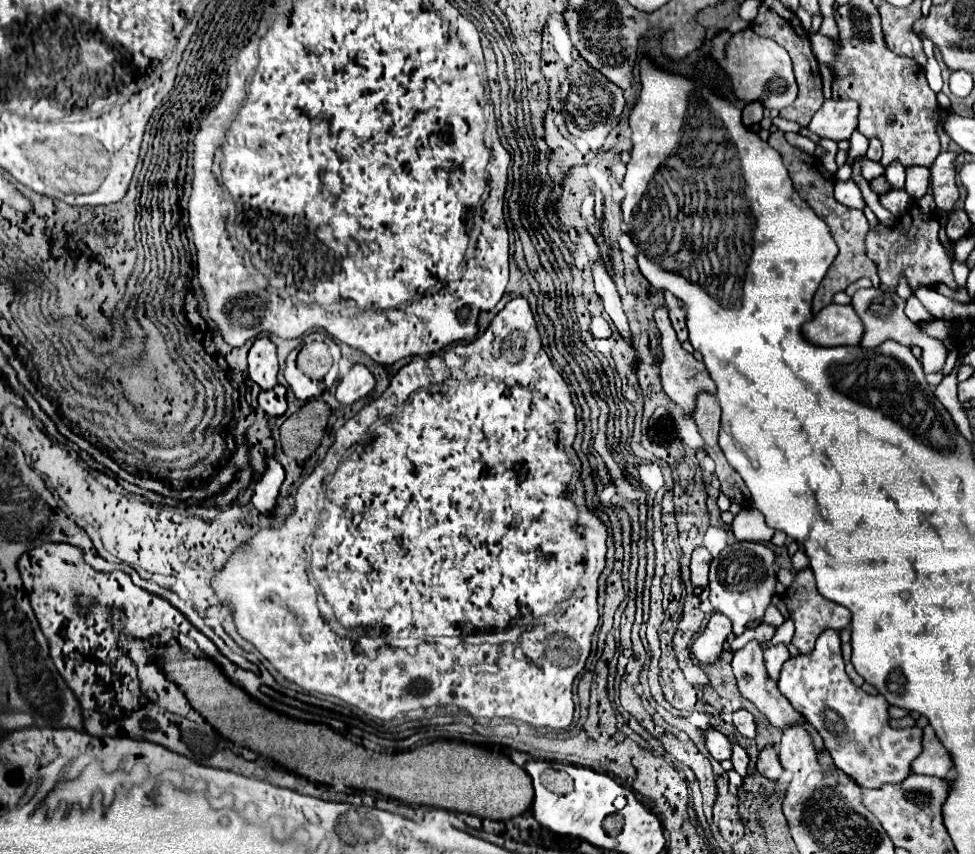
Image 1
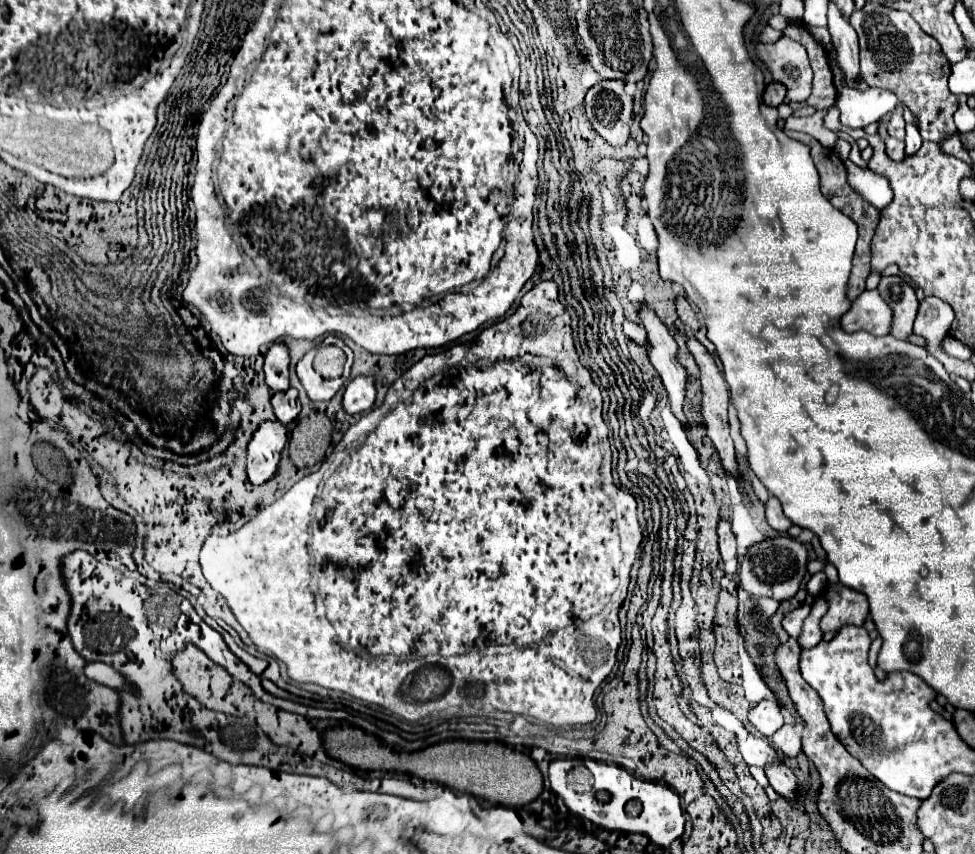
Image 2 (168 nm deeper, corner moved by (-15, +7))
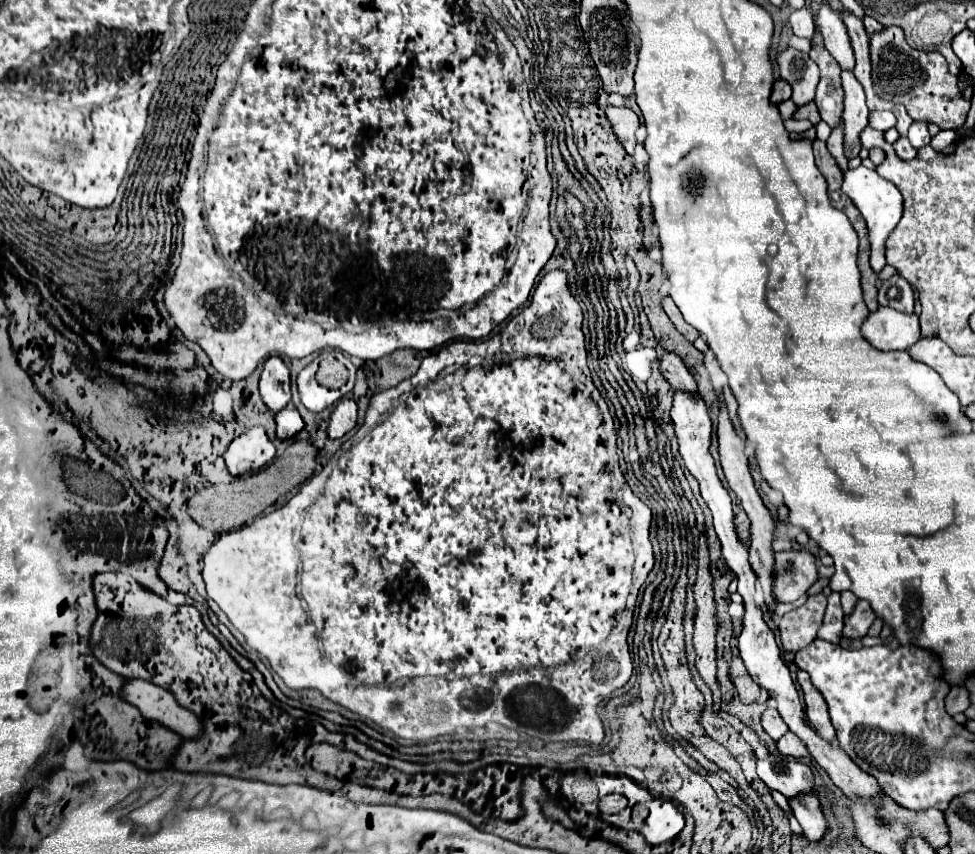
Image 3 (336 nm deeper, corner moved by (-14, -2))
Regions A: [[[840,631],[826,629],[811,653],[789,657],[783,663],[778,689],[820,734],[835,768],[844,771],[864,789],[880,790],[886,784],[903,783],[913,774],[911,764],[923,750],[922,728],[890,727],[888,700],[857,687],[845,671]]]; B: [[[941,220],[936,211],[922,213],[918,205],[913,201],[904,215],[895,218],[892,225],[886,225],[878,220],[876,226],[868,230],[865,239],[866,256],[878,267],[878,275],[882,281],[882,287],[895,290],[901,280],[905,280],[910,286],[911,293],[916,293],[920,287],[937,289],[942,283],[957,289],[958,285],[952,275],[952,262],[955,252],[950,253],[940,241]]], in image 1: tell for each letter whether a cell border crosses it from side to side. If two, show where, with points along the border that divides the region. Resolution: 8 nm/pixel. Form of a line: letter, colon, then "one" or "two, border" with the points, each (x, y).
A: one
B: one

